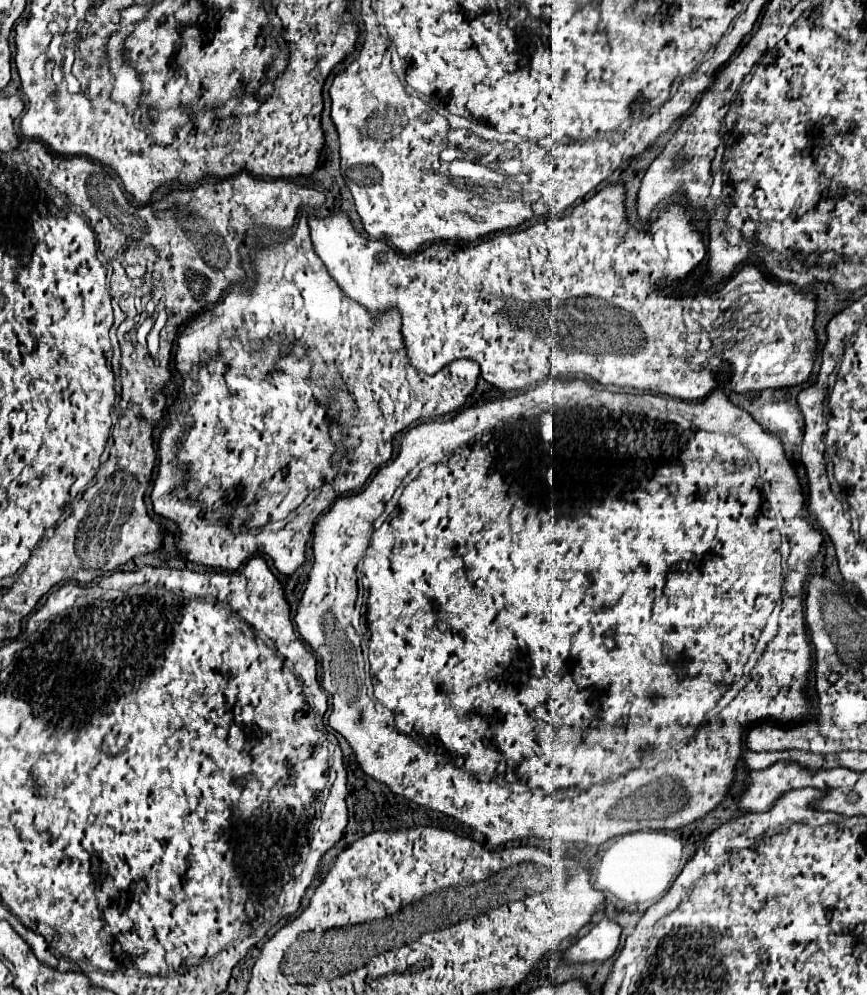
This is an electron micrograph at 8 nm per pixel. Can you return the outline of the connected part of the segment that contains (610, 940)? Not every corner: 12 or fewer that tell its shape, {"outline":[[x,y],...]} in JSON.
{"outline":[[598,921],[588,935],[562,953],[566,965],[606,961],[622,927]]}

